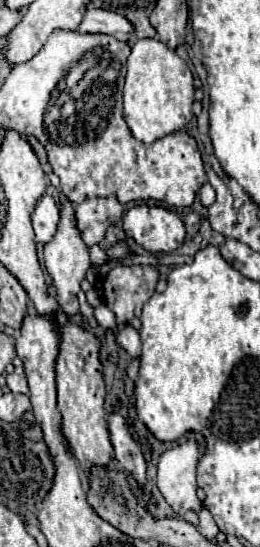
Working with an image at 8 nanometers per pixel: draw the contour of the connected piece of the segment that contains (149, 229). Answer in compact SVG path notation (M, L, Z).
M142 204L126 212L124 232L150 252L172 252L184 242L186 226L176 212Z

